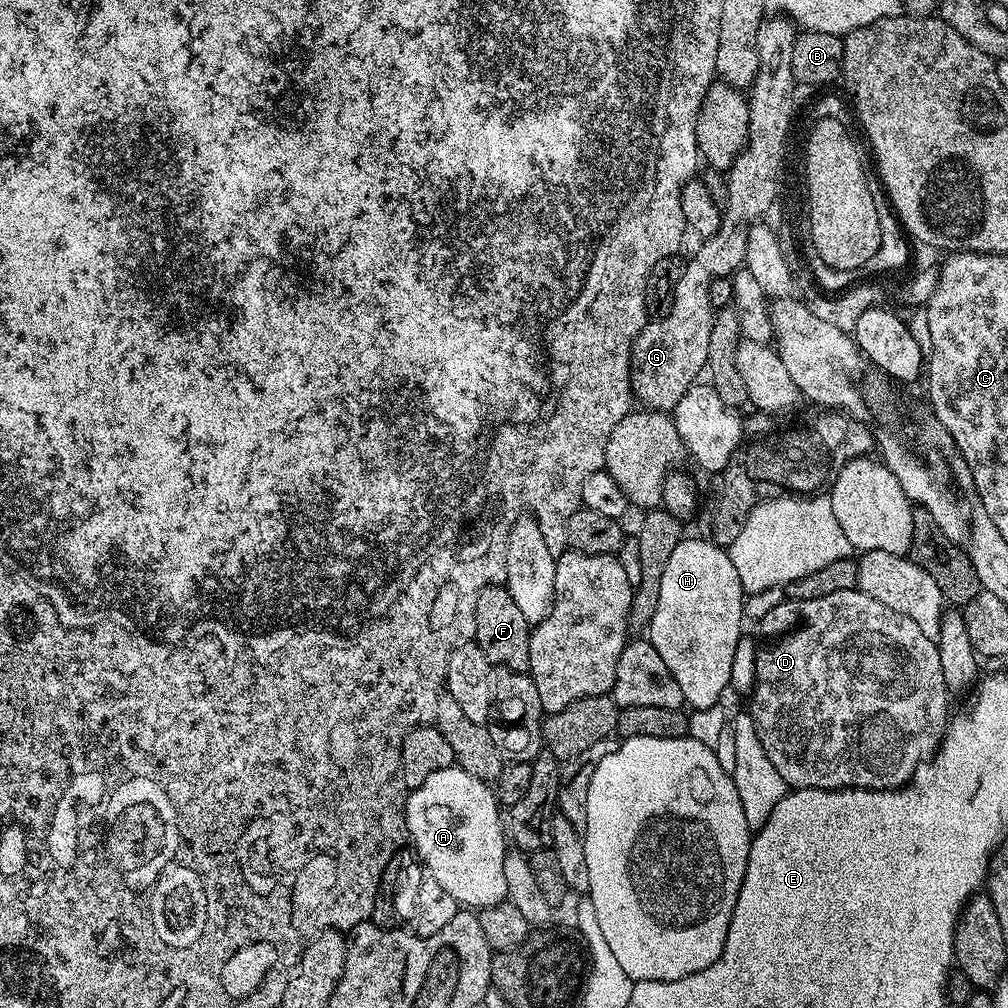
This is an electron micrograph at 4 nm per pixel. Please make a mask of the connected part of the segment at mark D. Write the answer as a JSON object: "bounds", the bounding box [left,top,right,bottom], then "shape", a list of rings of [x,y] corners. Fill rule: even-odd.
{"bounds":[750,587,950,789],"shape":[[[854,587],[850,590],[838,590],[838,594],[826,594],[826,598],[805,600],[786,598],[781,604],[774,606],[774,610],[766,614],[766,618],[759,620],[758,628],[764,641],[759,636],[760,641],[755,654],[755,684],[750,693],[750,700],[752,700],[750,715],[754,722],[754,730],[758,734],[758,742],[762,742],[762,750],[766,750],[766,758],[770,758],[774,770],[782,774],[789,789],[902,788],[940,749],[950,719],[950,711],[948,712],[950,693],[946,678],[942,674],[942,658],[936,649],[936,641],[926,638],[926,634],[918,627],[918,622],[914,622],[914,618],[906,618],[906,614],[898,614],[890,606],[878,602],[878,598],[870,598],[870,594],[861,592],[859,587]]]}

